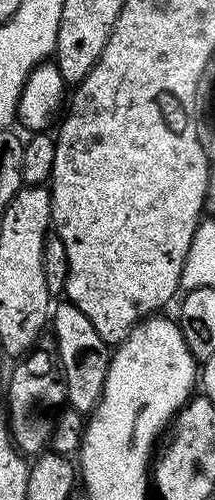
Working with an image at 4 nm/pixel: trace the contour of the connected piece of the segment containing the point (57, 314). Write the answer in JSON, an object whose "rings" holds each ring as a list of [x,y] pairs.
{"rings":[[[67,300],[55,303],[50,314],[50,334],[56,337],[54,353],[59,373],[64,380],[64,396],[69,407],[83,416],[91,415],[100,403],[102,388],[106,384],[106,372],[110,361],[110,348],[98,336],[94,324],[90,324],[87,316],[75,304]]]}

